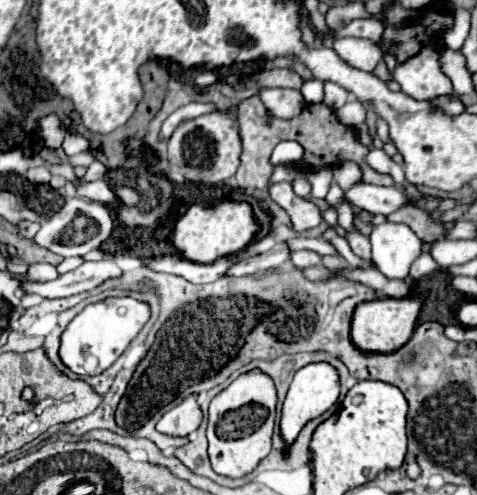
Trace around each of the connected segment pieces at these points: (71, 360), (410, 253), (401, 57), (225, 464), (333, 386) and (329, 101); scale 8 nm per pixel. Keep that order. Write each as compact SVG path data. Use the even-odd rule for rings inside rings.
M107 298L99 304L85 306L85 310L79 312L61 334L59 358L63 366L77 376L97 376L125 352L129 342L141 332L147 320L149 306L135 298Z
M385 222L369 234L373 246L373 264L389 280L405 280L409 266L423 254L423 242L407 224Z
M393 2L389 10L383 14L383 18L389 20L383 38L387 40L387 50L397 54L397 68L393 78L401 86L401 92L415 100L431 100L441 94L451 94L453 86L439 68L439 48L435 36L453 26L453 16L435 8L403 10L399 2Z
M259 370L241 374L227 390L217 394L209 406L209 458L217 474L227 478L241 478L251 474L257 464L271 452L271 434L275 424L277 392L273 380Z
M321 362L297 370L281 412L281 438L285 440L285 444L291 446L297 440L299 432L305 428L305 424L323 416L337 402L337 398L339 398L339 376L333 366Z
M325 82L325 104L333 110L339 110L345 102L349 100L349 92L335 84L335 82Z

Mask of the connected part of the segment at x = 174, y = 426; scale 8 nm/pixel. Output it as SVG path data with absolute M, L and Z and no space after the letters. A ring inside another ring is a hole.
M189 396L179 406L161 416L161 420L157 422L157 430L173 438L185 438L199 428L201 418L203 414L197 406L197 398Z

